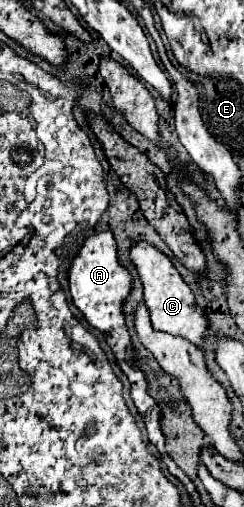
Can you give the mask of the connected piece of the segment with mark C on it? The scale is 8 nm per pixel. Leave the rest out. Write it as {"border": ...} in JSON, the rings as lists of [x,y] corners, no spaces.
{"border":[[[139,240],[131,246],[129,258],[131,258],[133,266],[137,268],[139,280],[143,284],[143,300],[151,312],[151,322],[153,322],[155,330],[183,336],[189,342],[195,342],[197,346],[201,346],[205,330],[207,330],[207,318],[205,318],[203,310],[195,304],[195,298],[193,298],[189,286],[177,274],[175,266],[167,258],[167,254],[157,250],[153,244]]]}

